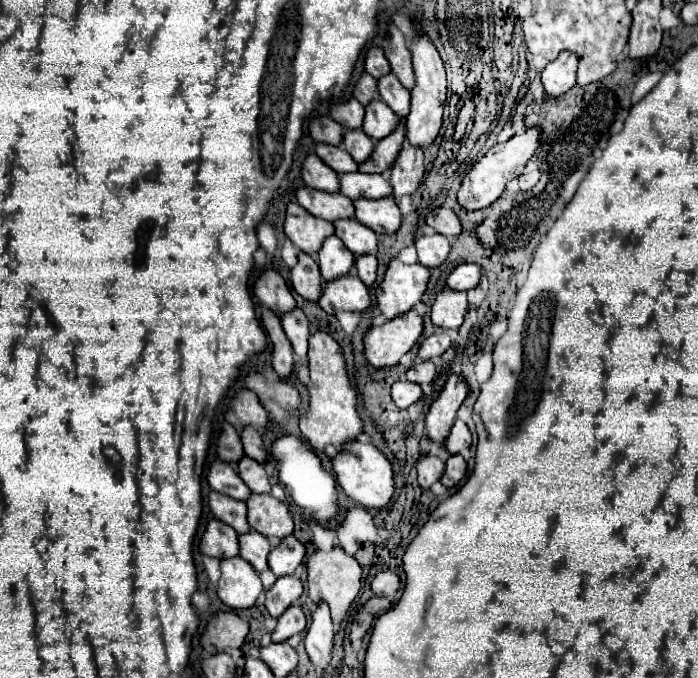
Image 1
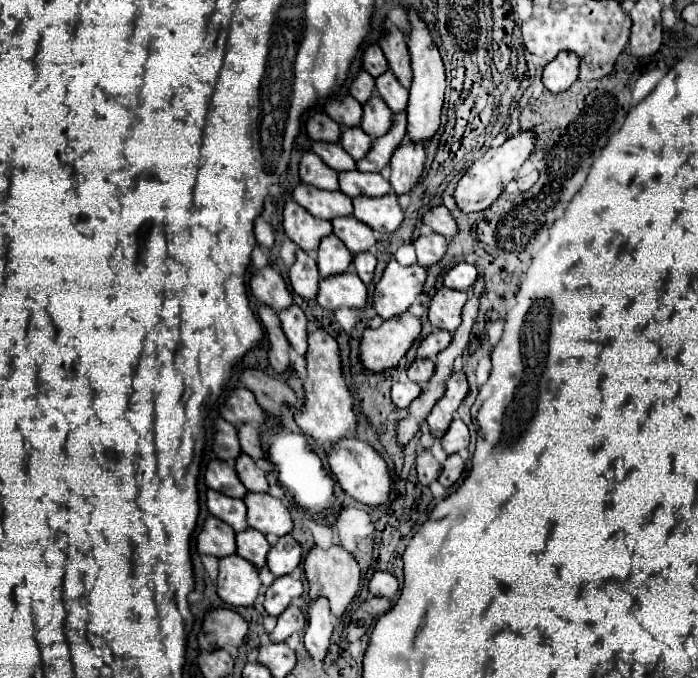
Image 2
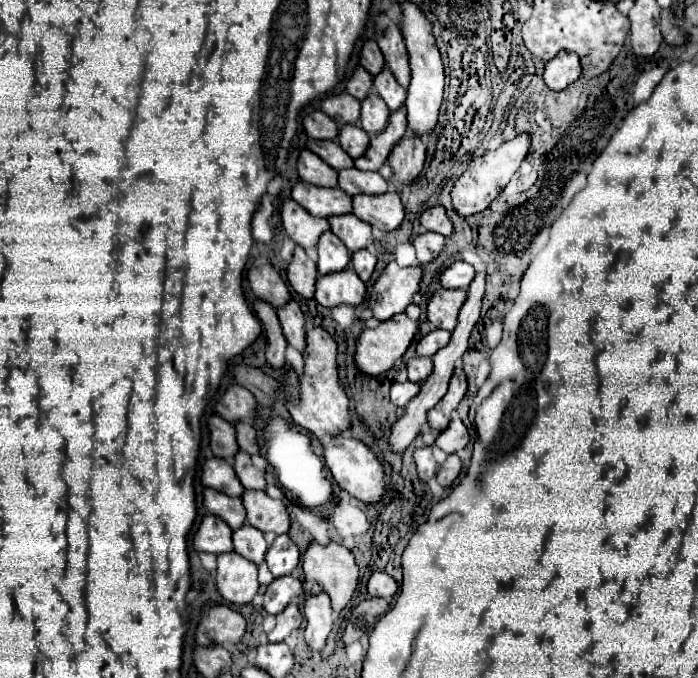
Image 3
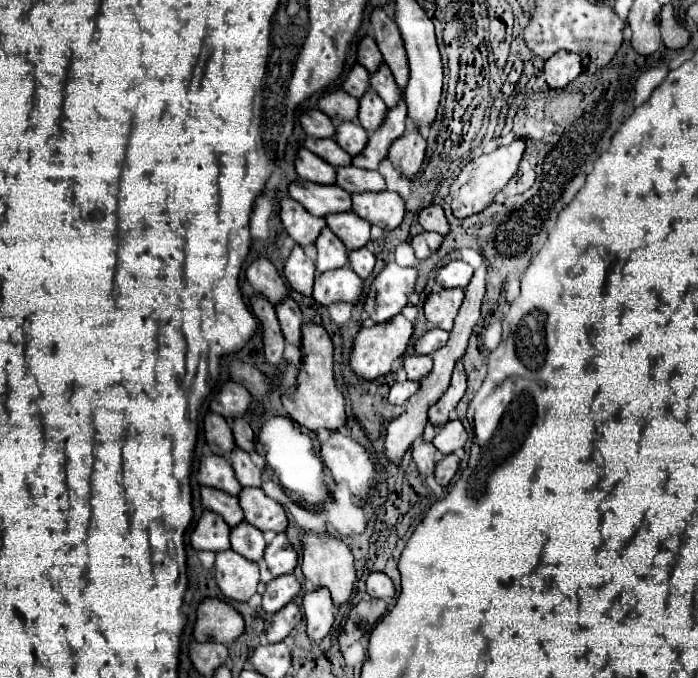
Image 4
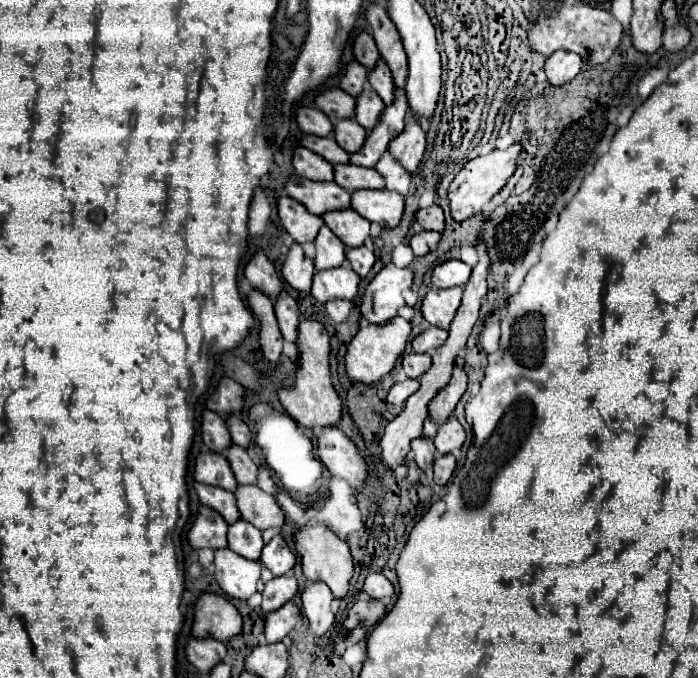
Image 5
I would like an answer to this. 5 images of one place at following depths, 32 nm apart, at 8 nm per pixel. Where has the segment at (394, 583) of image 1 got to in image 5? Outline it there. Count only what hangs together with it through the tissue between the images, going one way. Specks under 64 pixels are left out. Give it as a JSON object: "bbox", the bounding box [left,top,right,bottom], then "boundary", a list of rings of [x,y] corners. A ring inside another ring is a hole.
{"bbox":[364,572,394,598],"boundary":[[[370,572],[364,580],[364,592],[370,598],[390,598],[394,594],[394,586],[390,584],[390,580],[384,574],[378,572]]]}

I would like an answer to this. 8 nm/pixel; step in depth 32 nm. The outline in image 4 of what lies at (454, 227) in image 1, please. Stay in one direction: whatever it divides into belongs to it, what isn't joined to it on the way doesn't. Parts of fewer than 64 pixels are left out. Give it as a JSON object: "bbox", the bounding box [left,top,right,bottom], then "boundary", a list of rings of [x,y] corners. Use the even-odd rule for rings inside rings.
{"bbox":[418,204,448,234],"boundary":[[[432,204],[432,206],[424,208],[424,210],[420,210],[418,222],[422,224],[424,230],[432,230],[432,232],[438,232],[438,234],[448,232],[448,220],[444,216],[444,210],[438,204]]]}

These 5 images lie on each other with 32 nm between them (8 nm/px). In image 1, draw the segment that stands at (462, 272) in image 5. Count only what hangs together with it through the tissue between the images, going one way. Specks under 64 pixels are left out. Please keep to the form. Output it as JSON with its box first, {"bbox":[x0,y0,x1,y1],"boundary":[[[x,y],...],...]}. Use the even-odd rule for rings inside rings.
{"bbox":[446,264,482,290],"boundary":[[[460,264],[446,278],[446,286],[452,290],[476,288],[482,278],[482,268],[478,264]]]}

